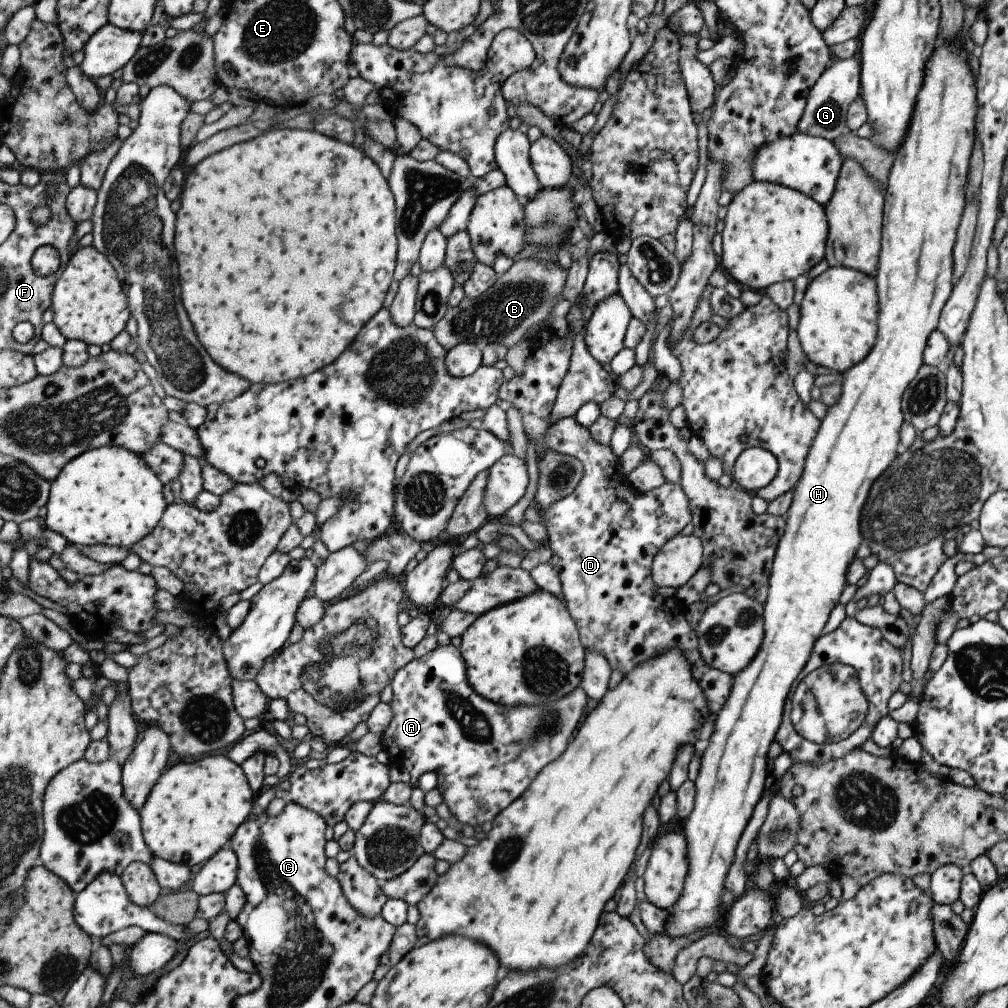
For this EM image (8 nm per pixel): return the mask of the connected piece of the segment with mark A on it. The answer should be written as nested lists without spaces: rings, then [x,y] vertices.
[[[437,645],[433,650],[430,650],[422,657],[414,657],[407,664],[404,664],[394,675],[391,685],[391,700],[390,709],[392,710],[392,717],[387,725],[387,728],[381,734],[381,746],[387,752],[390,762],[395,766],[401,766],[410,776],[410,784],[412,787],[417,786],[417,778],[424,772],[434,772],[436,776],[436,787],[441,795],[442,802],[447,806],[450,814],[461,822],[461,824],[469,824],[473,826],[475,824],[483,824],[483,822],[489,822],[495,818],[496,814],[499,814],[505,807],[508,807],[517,797],[522,795],[522,792],[528,787],[535,775],[552,760],[555,760],[562,752],[571,739],[575,736],[577,730],[577,724],[583,716],[583,708],[587,704],[587,696],[581,689],[581,686],[574,688],[569,696],[565,696],[563,700],[557,700],[555,704],[540,705],[539,707],[530,706],[525,707],[504,707],[484,699],[479,696],[466,681],[466,674],[464,669],[464,662],[461,658],[460,650],[451,645],[441,646]]]

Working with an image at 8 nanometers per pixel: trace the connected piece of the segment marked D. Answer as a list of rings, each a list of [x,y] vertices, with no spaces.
[[[570,330],[565,340],[553,334],[544,347],[537,346],[529,352],[520,376],[503,381],[498,388],[498,398],[503,401],[503,405],[513,405],[522,414],[523,430],[526,438],[535,443],[537,459],[545,449],[553,449],[562,455],[575,457],[582,464],[581,480],[578,480],[572,493],[539,511],[539,517],[545,518],[544,527],[548,536],[544,546],[548,546],[553,552],[547,563],[553,565],[557,571],[564,605],[577,627],[585,651],[600,652],[610,664],[611,670],[619,669],[624,675],[656,652],[669,647],[679,647],[690,664],[694,679],[699,680],[705,667],[698,653],[696,634],[690,630],[685,620],[687,604],[675,596],[662,597],[656,594],[650,575],[650,564],[655,553],[667,539],[677,535],[685,524],[691,522],[688,500],[680,484],[664,482],[646,493],[640,493],[629,484],[627,476],[621,473],[619,457],[612,453],[608,445],[597,444],[587,432],[587,428],[579,425],[572,417],[560,419],[553,425],[548,422],[558,386],[568,371],[573,337]]]

